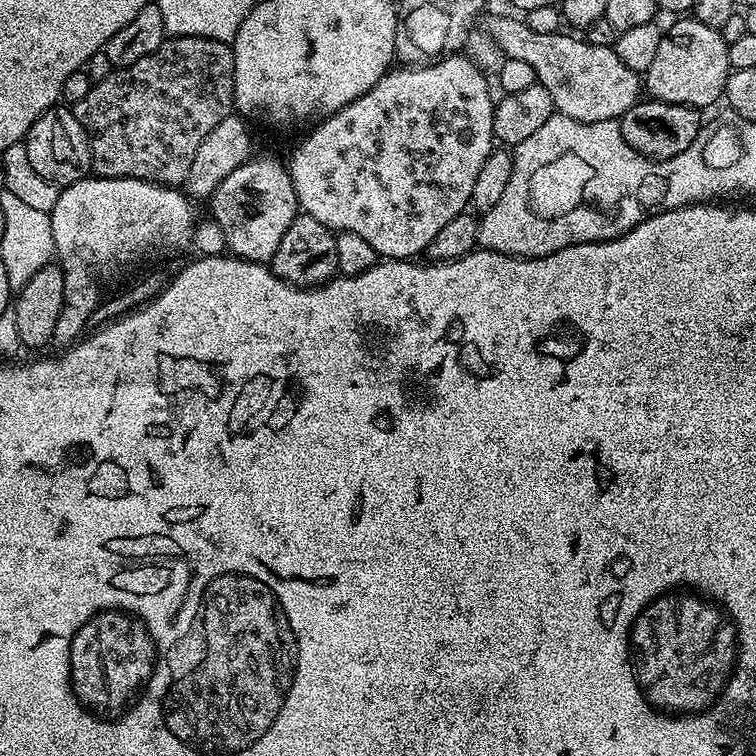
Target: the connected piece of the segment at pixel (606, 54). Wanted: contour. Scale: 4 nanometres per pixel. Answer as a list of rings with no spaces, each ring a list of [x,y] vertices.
[[[492,16],[485,22],[484,28],[488,36],[501,48],[509,60],[526,62],[534,69],[537,84],[541,84],[552,99],[553,109],[566,118],[574,118],[578,122],[606,122],[619,121],[620,115],[630,106],[638,103],[642,96],[642,80],[622,58],[618,58],[615,47],[594,46],[587,39],[576,36],[564,36],[563,31],[554,34],[538,34],[538,30],[530,30],[530,26],[523,19],[515,20],[512,16]]]

